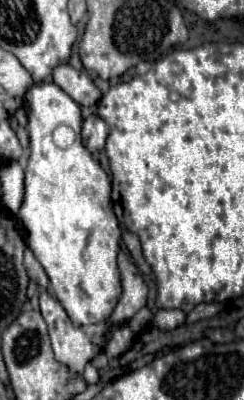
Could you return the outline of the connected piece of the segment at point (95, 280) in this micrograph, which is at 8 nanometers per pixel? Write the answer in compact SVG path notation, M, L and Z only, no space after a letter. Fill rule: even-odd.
M36 83L26 91L28 103L28 137L30 137L30 157L26 165L26 195L24 203L18 211L18 221L26 231L26 245L32 249L34 257L44 267L46 275L50 277L54 295L66 309L68 317L76 327L90 325L96 321L106 319L120 293L120 271L116 265L118 255L118 241L120 241L120 225L112 211L110 201L110 179L102 165L92 157L92 153L84 147L81 137L82 113L81 107L68 97L56 83ZM57 128L73 129L76 140L70 146L61 148L54 145L52 133Z

